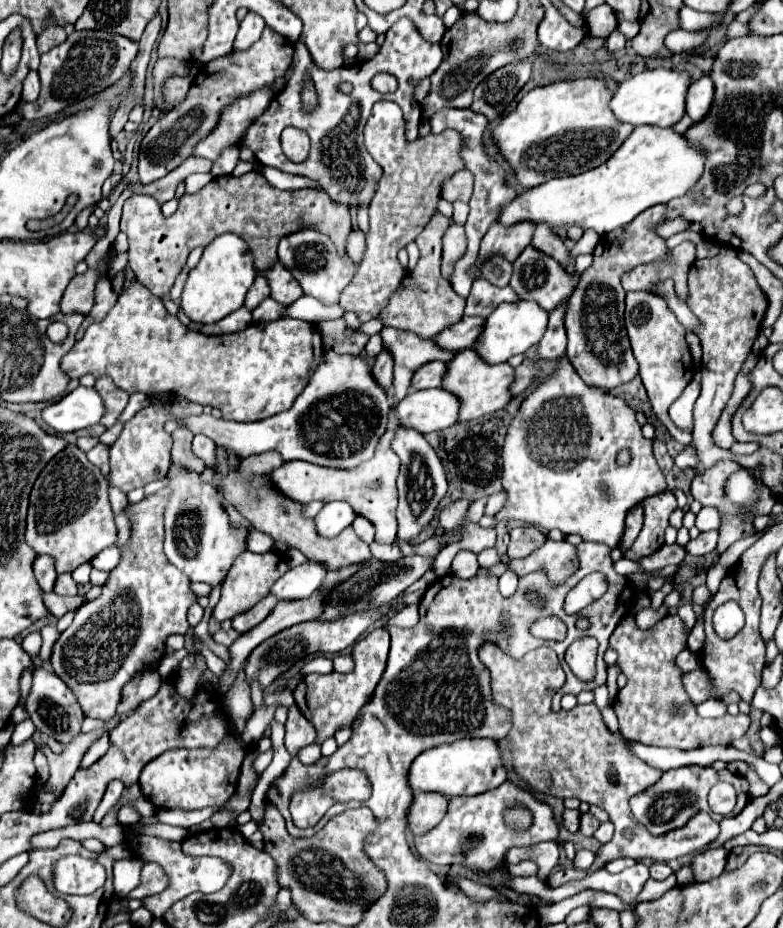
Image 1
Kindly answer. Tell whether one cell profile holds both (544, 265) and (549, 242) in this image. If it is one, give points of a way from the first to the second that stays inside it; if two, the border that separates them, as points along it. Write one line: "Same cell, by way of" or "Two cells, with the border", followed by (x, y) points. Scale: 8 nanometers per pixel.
Two cells, with the border (530, 245), (536, 248), (536, 250), (551, 256), (561, 265), (566, 266), (567, 271), (573, 272)

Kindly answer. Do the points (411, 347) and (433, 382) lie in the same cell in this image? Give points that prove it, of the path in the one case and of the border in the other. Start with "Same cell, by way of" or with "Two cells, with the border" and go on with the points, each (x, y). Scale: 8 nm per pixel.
Two cells, with the border (409, 391), (414, 372), (416, 372), (416, 370), (418, 370), (418, 368), (422, 366), (422, 364), (438, 360), (447, 363)

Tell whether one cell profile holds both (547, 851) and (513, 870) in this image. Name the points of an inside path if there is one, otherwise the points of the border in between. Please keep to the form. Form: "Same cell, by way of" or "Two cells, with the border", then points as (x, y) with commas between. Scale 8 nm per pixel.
Two cells, with the border (505, 861), (508, 861), (509, 863), (518, 863), (523, 862), (524, 860), (531, 860), (532, 862), (535, 862), (538, 865), (537, 875)

